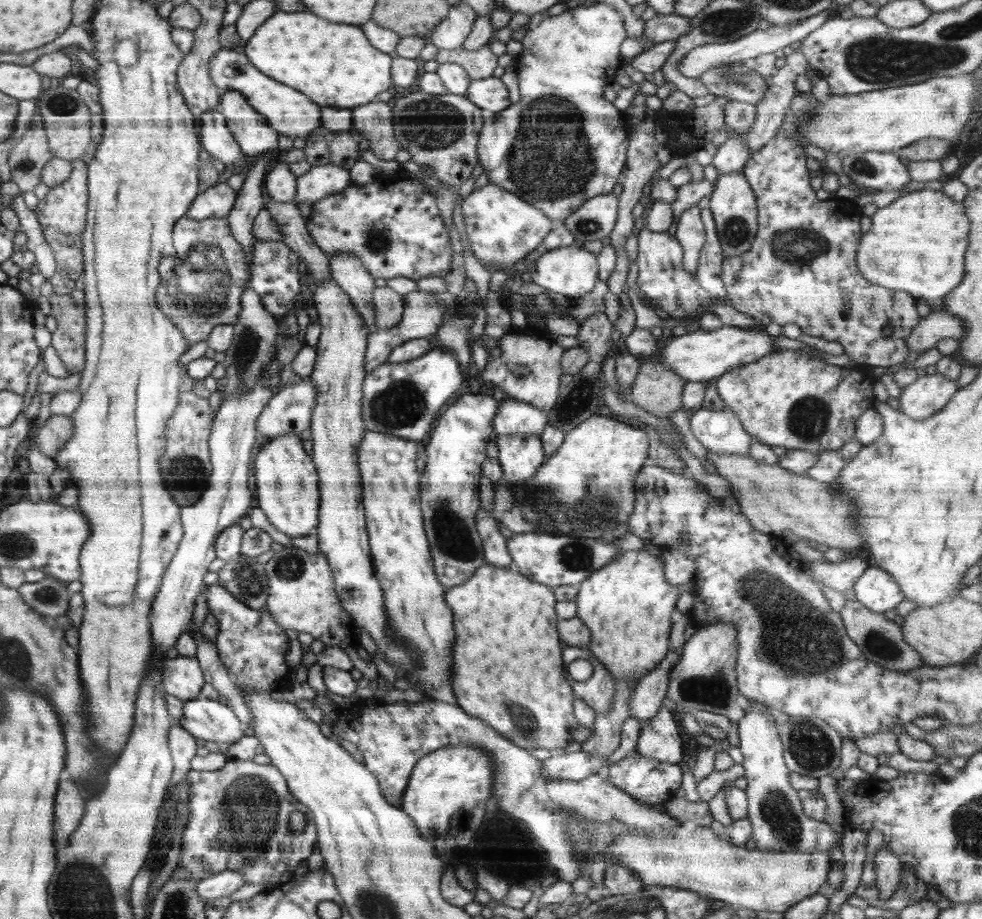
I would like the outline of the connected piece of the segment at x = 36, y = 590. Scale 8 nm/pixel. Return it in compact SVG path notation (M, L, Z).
M47 576L44 580L24 583L18 590L22 598L42 617L56 618L66 614L72 595L65 581Z

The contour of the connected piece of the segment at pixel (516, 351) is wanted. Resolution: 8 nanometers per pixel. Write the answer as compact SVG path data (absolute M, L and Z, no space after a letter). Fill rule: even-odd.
M528 330L508 332L500 338L497 345L500 356L490 357L484 370L480 370L478 380L492 382L507 396L518 402L530 404L549 413L557 402L562 386L561 358L565 350L552 339L538 338Z

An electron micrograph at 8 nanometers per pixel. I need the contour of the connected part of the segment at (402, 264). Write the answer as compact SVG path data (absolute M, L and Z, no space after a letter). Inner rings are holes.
M404 168L393 174L378 174L370 184L351 184L314 202L305 225L312 241L329 257L336 253L356 253L374 279L403 277L419 281L429 276L444 278L451 270L452 246L442 217L438 214L436 198L422 178L410 176Z

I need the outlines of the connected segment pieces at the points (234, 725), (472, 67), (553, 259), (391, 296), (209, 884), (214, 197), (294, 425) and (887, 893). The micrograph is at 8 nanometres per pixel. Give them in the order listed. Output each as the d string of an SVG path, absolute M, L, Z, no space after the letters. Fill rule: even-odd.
M198 696L184 702L180 726L192 736L211 740L221 746L232 745L244 737L246 726L226 704Z
M486 43L478 50L467 50L463 46L451 49L440 49L436 55L438 64L460 64L471 80L481 80L493 76L497 68L498 57Z
M573 244L566 247L550 249L542 254L538 260L529 265L532 281L553 293L560 293L570 298L580 298L594 289L599 279L597 254L589 252L584 247L575 247Z
M392 288L374 289L373 306L376 326L379 330L390 330L402 321L405 310L403 295L397 294Z
M222 870L211 874L210 878L198 881L195 887L196 895L202 902L214 901L215 898L230 896L243 886L243 878L236 870Z
M216 183L194 198L186 217L194 220L225 217L236 202L237 192L228 183Z
M309 379L280 388L256 419L256 433L274 437L288 432L300 435L304 430L308 430L316 392L316 385Z
M883 844L883 847L875 853L873 866L876 874L873 886L880 891L880 899L888 901L896 893L898 884L901 884L902 864L898 856Z

